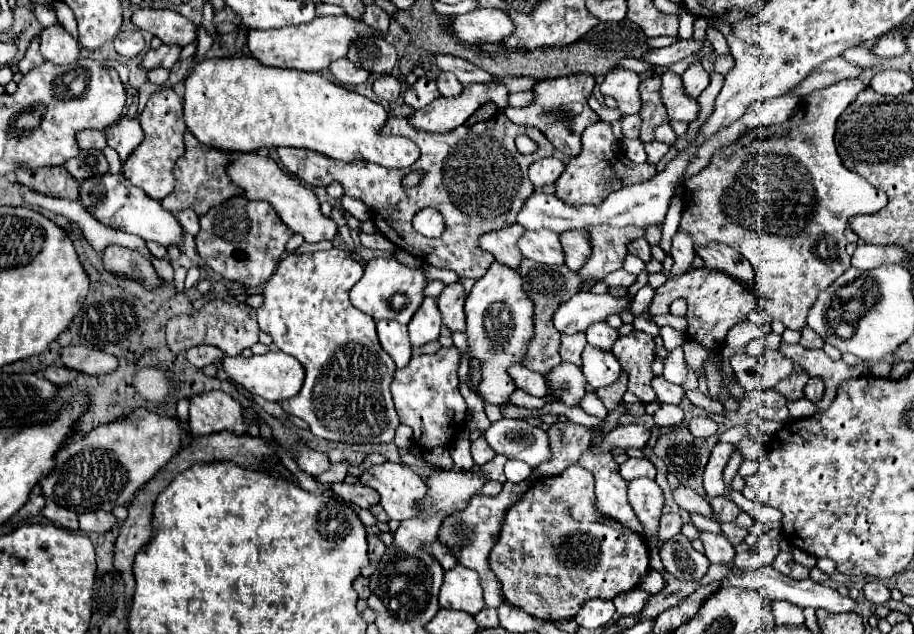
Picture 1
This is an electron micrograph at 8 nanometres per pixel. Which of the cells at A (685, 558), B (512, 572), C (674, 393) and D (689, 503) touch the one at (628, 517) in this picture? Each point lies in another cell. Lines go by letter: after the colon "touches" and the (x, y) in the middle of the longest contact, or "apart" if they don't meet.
A: apart
B: touches (600, 512)
C: apart
D: apart

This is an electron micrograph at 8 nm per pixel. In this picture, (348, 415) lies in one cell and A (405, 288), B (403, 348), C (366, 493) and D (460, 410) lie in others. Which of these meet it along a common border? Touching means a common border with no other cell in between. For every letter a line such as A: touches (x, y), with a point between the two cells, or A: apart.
A: touches (353, 303)
B: touches (382, 346)
C: apart
D: touches (392, 397)

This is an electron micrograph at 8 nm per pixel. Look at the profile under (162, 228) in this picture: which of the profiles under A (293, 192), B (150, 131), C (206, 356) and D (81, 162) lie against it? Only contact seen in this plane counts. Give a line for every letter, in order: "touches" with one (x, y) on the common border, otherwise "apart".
A: apart
B: touches (139, 188)
C: apart
D: touches (94, 176)

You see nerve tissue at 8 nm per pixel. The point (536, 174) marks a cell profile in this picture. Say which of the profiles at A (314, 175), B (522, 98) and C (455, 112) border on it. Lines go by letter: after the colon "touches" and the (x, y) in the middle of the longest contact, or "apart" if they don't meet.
A: touches (530, 166)
B: apart
C: apart

